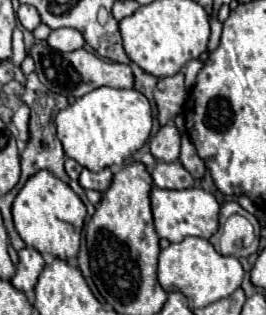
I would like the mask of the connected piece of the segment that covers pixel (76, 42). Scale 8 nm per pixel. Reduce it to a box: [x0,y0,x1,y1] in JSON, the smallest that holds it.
[48,28,84,52]

